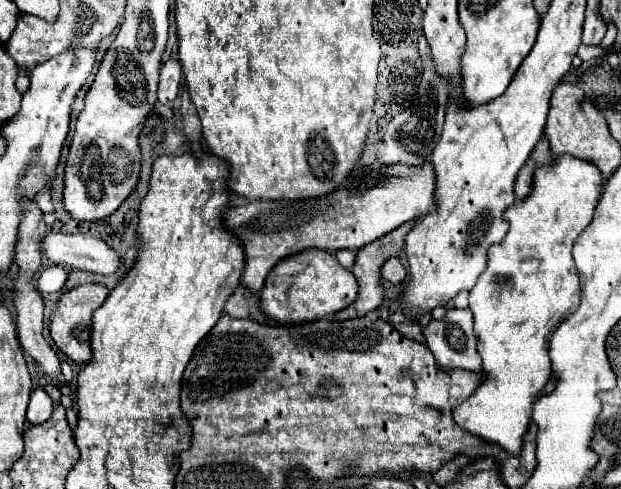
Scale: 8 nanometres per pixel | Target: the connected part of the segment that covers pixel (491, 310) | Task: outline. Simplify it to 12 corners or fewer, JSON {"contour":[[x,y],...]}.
{"contour":[[561,155],[469,293],[483,379],[453,421],[521,455],[579,307],[603,177]]}

